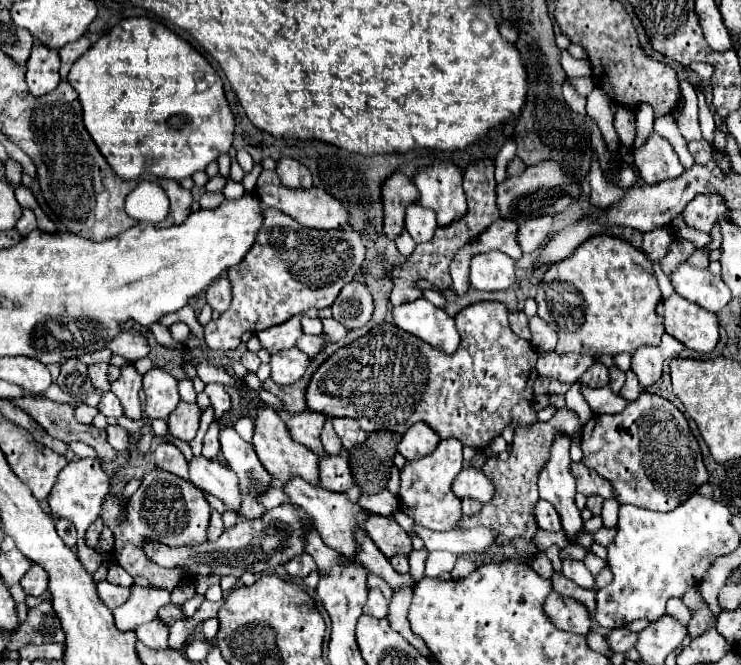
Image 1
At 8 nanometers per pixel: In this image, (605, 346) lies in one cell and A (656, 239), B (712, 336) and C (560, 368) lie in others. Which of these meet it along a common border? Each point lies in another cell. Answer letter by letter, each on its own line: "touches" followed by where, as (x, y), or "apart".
A: touches (645, 256)
B: touches (659, 316)
C: touches (575, 352)

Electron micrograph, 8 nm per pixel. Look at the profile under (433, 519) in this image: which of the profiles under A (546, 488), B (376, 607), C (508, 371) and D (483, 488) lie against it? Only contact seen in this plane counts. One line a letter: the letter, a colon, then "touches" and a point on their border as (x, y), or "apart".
A: apart
B: apart
C: touches (454, 438)
D: touches (453, 490)

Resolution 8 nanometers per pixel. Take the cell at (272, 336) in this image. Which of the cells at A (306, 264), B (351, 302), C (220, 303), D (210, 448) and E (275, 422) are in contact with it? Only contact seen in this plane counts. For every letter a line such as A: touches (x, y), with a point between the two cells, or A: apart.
A: touches (277, 324)
B: apart
C: apart
D: apart
E: apart

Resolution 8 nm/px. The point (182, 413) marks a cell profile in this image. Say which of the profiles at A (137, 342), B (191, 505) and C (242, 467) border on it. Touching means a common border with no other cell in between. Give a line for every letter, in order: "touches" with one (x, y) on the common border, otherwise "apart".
A: apart
B: apart
C: apart

